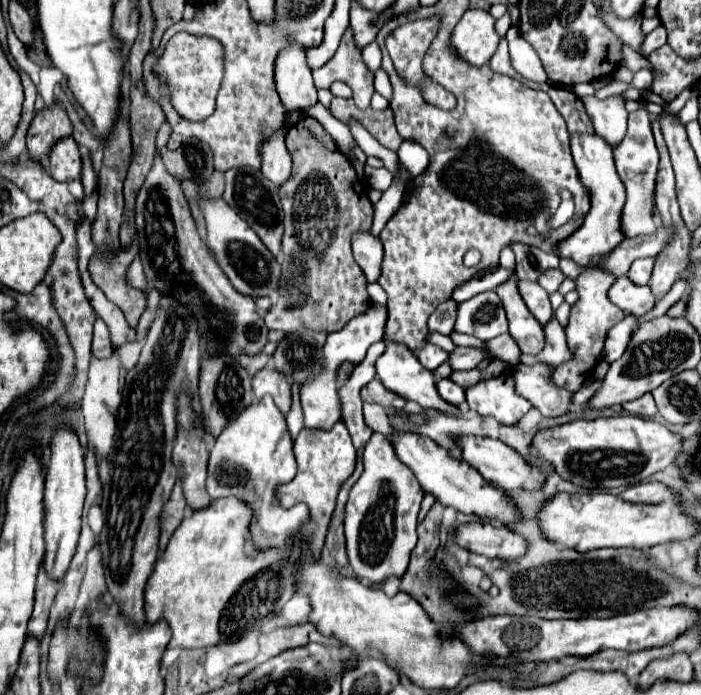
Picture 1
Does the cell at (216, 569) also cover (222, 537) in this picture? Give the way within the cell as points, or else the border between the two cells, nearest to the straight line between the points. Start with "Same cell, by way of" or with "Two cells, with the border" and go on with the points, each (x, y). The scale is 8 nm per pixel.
Same cell, by way of (215, 552)

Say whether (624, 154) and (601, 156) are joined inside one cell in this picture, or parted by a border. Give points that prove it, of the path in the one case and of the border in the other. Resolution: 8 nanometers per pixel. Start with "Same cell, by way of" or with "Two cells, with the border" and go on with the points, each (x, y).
Two cells, with the border (613, 148), (615, 166), (622, 183), (625, 185), (627, 195), (620, 219), (620, 229), (624, 234)

